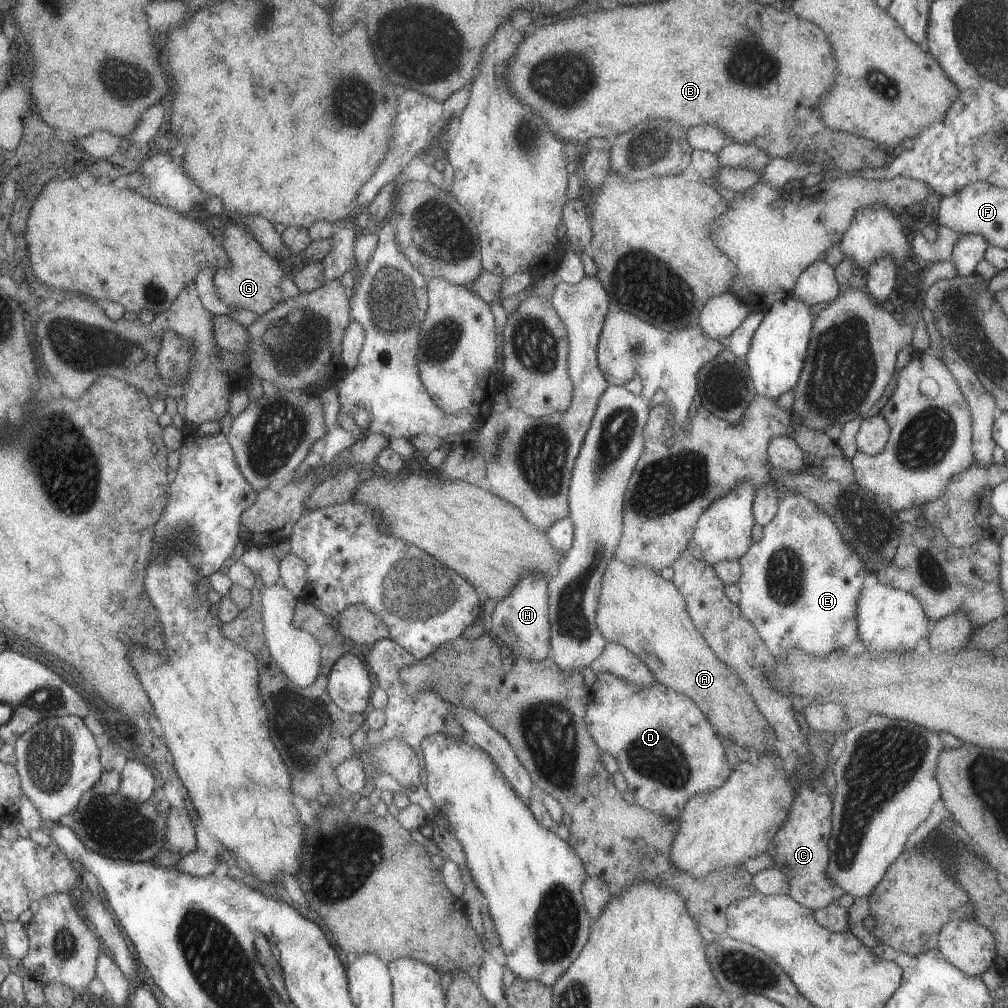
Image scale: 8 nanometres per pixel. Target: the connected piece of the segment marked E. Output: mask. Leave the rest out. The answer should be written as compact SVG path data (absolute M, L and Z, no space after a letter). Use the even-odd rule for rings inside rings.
M783 490L775 517L762 528L759 542L753 542L738 560L741 577L736 585L741 597L737 606L741 616L755 628L771 656L783 661L789 648L797 648L820 658L828 651L846 648L860 639L855 618L857 596L863 588L863 578L871 571L865 568L859 554L855 554L855 550L841 538L831 518L803 494Z

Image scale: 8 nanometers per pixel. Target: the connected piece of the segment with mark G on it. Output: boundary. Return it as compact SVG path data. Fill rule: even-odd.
M226 217L225 221L223 240L220 243L230 266L213 272L215 292L219 300L230 310L244 309L263 315L284 300L279 292L279 282L283 276L287 276L288 265L269 256L239 222L235 223L229 217Z

